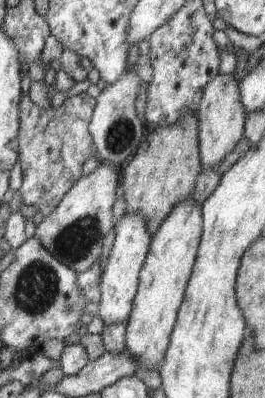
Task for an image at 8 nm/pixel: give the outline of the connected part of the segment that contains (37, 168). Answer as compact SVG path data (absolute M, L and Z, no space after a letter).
M87 93L67 98L65 103L58 108L50 107L46 110L39 109L28 96L21 95L19 104L19 159L22 163L24 182L18 193L23 203L35 206L38 212L46 217L60 204L65 194L78 182L82 175L82 166L93 155L96 155L93 140L89 131L91 118L96 106L96 101Z

